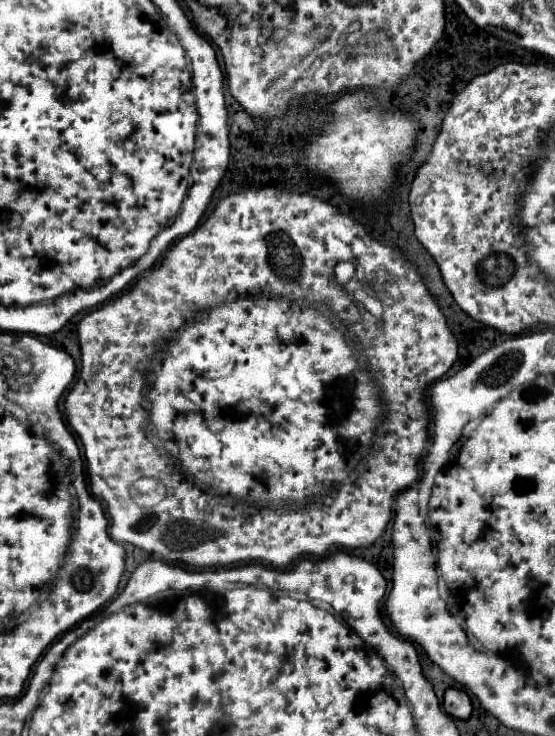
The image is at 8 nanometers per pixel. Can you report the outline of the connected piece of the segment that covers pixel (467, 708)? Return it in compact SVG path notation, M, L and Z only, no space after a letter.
M446 689L444 693L444 711L456 719L468 719L470 713L472 713L472 703L470 703L470 697L466 691L462 689Z

